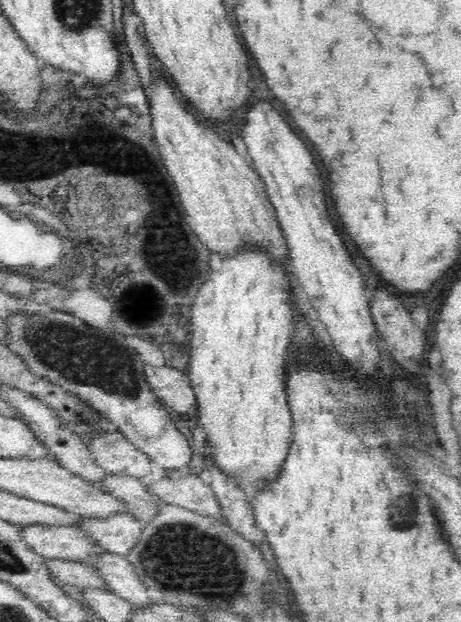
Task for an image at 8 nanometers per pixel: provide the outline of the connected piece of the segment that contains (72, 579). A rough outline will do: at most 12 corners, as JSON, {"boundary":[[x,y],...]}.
{"boundary":[[44,558],[51,575],[78,588],[105,586],[85,561]]}

